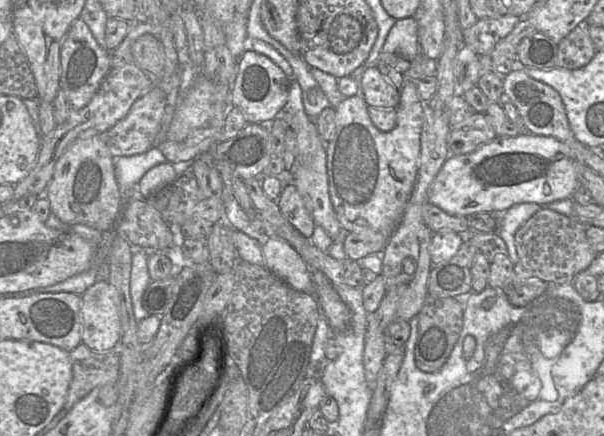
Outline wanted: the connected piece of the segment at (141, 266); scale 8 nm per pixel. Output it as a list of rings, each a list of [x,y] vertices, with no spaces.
[[[134,249],[130,274],[130,296],[135,319],[139,322],[149,314],[142,305],[143,294],[151,279],[148,272],[147,249]]]

